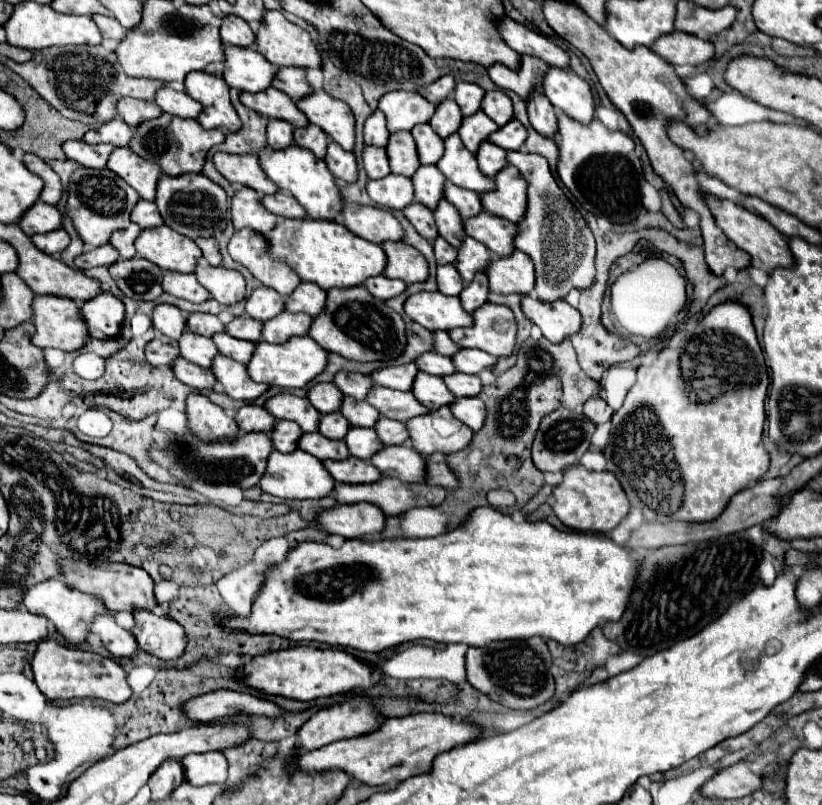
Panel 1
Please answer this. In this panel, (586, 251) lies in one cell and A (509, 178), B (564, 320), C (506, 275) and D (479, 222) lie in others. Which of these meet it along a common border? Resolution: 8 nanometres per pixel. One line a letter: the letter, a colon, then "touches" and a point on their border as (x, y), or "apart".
A: touches (527, 189)
B: touches (543, 301)
C: touches (533, 266)
D: touches (516, 236)

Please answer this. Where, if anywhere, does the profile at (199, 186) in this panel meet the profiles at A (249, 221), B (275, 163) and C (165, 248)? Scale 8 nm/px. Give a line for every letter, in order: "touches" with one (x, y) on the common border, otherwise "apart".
A: touches (229, 210)
B: apart
C: touches (178, 232)

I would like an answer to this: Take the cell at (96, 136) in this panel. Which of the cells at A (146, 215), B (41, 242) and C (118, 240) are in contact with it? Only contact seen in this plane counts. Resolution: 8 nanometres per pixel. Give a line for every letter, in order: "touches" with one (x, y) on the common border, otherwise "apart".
A: apart
B: apart
C: apart

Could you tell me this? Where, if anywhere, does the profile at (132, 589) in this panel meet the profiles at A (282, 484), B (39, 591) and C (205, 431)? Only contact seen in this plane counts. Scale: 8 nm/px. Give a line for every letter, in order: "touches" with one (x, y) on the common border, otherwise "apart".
A: apart
B: touches (86, 593)
C: apart

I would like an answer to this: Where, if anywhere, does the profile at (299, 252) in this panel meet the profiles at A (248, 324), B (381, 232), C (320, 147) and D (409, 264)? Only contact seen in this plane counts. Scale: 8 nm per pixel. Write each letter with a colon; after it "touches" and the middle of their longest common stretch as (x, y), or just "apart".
A: apart
B: touches (358, 235)
C: apart
D: touches (386, 258)

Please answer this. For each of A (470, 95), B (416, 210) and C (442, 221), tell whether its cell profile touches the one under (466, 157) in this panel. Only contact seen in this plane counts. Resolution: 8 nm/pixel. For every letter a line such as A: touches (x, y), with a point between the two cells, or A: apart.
A: apart
B: apart
C: apart

